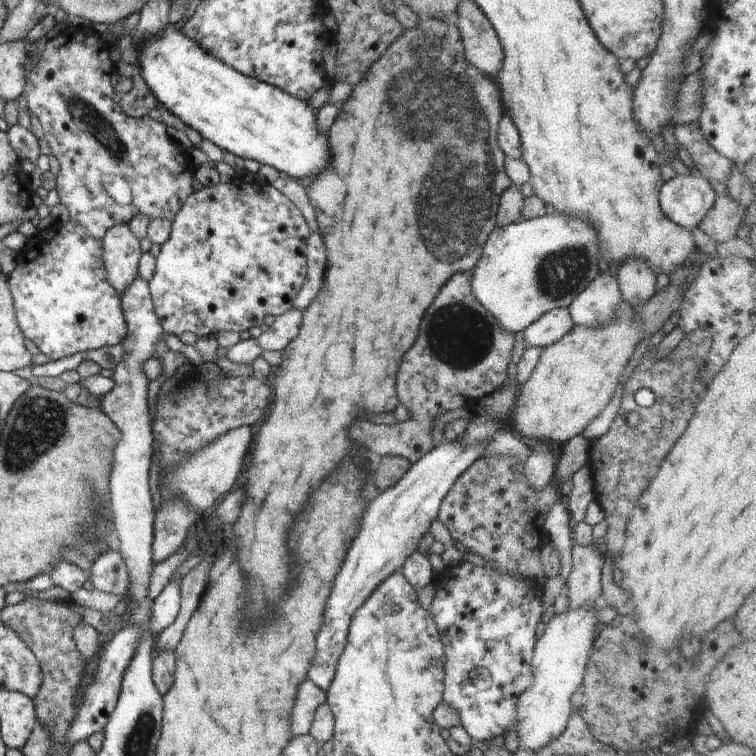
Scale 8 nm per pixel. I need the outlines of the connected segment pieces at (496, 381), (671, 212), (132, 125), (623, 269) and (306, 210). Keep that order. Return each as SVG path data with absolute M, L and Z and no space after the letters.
M472 271L456 272L448 284L440 290L432 306L426 310L420 322L420 334L414 346L406 352L402 366L398 370L396 392L399 402L408 408L410 418L399 424L376 426L368 422L356 422L350 430L352 440L372 450L378 456L398 455L410 464L416 464L424 454L430 452L435 444L432 442L432 430L440 416L448 410L458 410L466 406L469 398L482 398L500 390L507 378L506 368L513 358L514 333L500 327L496 318L476 300L472 294Z
M677 175L664 182L659 201L661 209L676 226L700 235L698 227L714 206L716 194L705 177Z
M68 24L58 36L54 36L50 40L47 40L46 48L42 50L38 62L31 68L28 78L26 78L26 84L24 87L24 98L26 98L26 106L28 106L29 114L34 114L42 126L42 132L44 134L43 139L48 142L48 148L52 155L56 156L60 164L60 170L56 177L56 190L60 196L60 203L64 204L68 208L69 218L74 222L81 224L84 230L88 232L92 238L102 240L107 230L110 230L112 226L116 224L128 224L134 216L142 215L148 216L148 220L154 219L166 219L172 223L174 218L182 206L184 206L185 200L194 192L192 182L194 178L194 170L197 165L192 162L190 154L188 154L189 148L184 148L178 143L175 143L173 139L166 133L167 126L152 119L149 116L144 118L134 118L127 116L122 110L119 103L114 102L114 88L110 83L110 77L115 71L115 64L110 61L110 44L107 44L99 37L96 31L90 25L77 26Z
M634 256L619 265L617 282L623 302L636 309L656 293L656 274L643 259Z
M280 174L277 180L271 182L271 185L277 188L278 192L282 192L300 210L302 216L306 219L310 232L319 232L314 208L312 208L312 204L310 204L308 195L306 194L307 184L305 182L288 175Z

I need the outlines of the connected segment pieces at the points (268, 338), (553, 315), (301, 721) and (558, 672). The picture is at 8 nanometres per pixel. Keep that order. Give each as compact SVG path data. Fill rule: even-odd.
M290 309L277 316L266 332L257 337L258 346L264 350L282 352L292 338L298 336L300 324L303 322L303 311Z
M555 308L543 314L523 329L524 340L530 346L546 348L572 330L574 322L568 308Z
M304 680L300 684L296 704L294 704L294 710L292 710L292 718L290 718L292 736L309 734L312 722L314 722L314 712L323 702L327 702L324 690L320 690L310 680Z
M602 601L592 606L568 608L566 612L555 615L547 623L546 630L536 641L532 655L532 688L520 694L518 702L518 728L522 748L534 753L562 734L572 712L572 694L580 688L594 642L596 627L600 623L596 614L603 606Z

